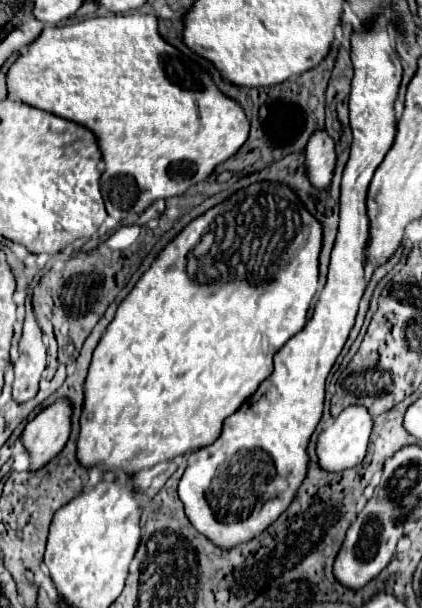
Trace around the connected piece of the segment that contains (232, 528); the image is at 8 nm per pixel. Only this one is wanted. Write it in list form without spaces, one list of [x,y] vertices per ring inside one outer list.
[[[378,24],[374,32],[352,34],[352,64],[354,64],[354,78],[352,78],[352,92],[350,92],[350,126],[352,126],[352,146],[350,158],[344,168],[342,176],[342,194],[340,194],[340,228],[336,236],[336,244],[332,248],[332,260],[328,268],[326,286],[316,302],[312,318],[306,322],[302,332],[288,340],[286,346],[274,356],[274,372],[266,378],[256,394],[252,394],[232,416],[224,420],[222,434],[212,446],[204,446],[188,454],[188,468],[178,484],[178,496],[184,504],[184,512],[192,526],[202,532],[214,546],[228,550],[250,542],[258,534],[262,534],[294,500],[300,484],[308,472],[308,444],[310,436],[314,434],[324,408],[324,386],[326,378],[342,352],[342,346],[350,334],[354,324],[358,302],[366,288],[366,270],[362,268],[362,248],[366,246],[366,192],[372,180],[372,174],[384,160],[386,152],[394,144],[396,136],[396,98],[398,88],[402,82],[402,64],[392,46],[390,32]]]

